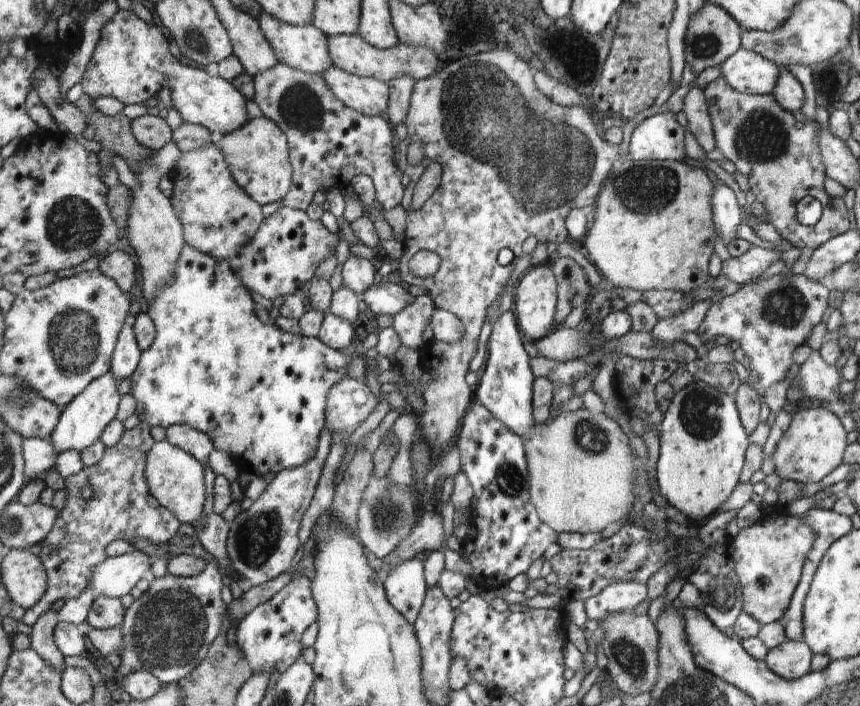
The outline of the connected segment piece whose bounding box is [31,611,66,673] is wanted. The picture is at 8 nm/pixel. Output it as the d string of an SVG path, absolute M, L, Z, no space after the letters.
M46 611L44 614L41 614L32 626L31 647L51 667L54 667L54 670L62 673L66 667L64 663L65 656L58 650L53 637L53 630L58 621L59 618L56 611Z

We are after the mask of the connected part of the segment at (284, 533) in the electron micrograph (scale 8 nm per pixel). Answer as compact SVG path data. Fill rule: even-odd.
M328 429L321 433L322 444L318 445L318 452L310 462L277 474L247 510L241 511L234 520L228 522L227 551L232 568L252 586L264 585L280 577L292 564L292 558L298 550L300 521L312 502L331 445Z

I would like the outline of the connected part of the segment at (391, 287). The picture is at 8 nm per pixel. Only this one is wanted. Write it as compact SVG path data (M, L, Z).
M396 283L373 284L362 295L362 299L376 315L398 314L407 304L409 305L416 297L415 291L407 291Z

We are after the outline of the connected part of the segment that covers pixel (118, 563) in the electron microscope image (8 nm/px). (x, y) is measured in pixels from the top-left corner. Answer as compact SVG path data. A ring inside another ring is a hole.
M136 550L117 557L106 557L100 565L93 568L88 588L96 597L122 598L132 593L137 582L149 576L153 560Z

